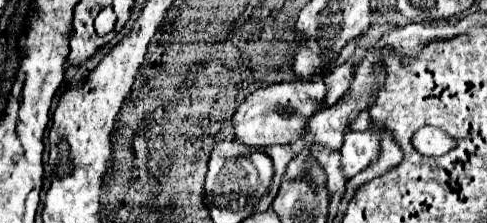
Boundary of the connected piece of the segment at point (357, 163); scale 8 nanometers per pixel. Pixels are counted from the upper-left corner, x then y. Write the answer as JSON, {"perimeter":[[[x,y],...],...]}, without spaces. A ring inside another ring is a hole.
{"perimeter":[[[349,131],[345,135],[345,143],[341,147],[341,155],[343,155],[341,163],[343,163],[347,177],[351,179],[353,175],[361,173],[367,165],[371,165],[375,159],[379,159],[379,153],[381,153],[379,135],[375,135],[371,131],[363,131],[363,133]]]}

